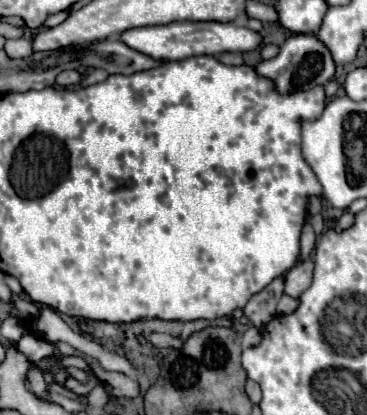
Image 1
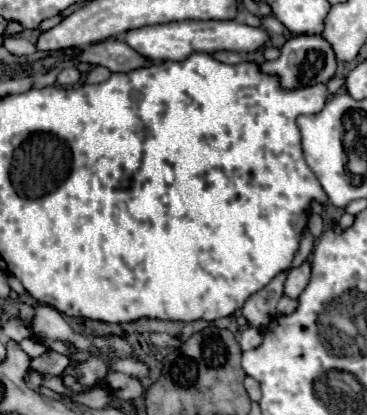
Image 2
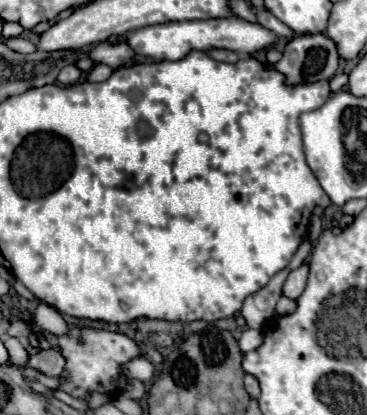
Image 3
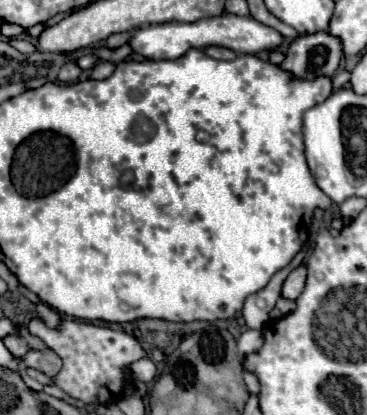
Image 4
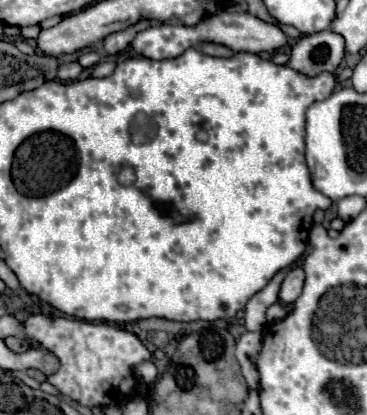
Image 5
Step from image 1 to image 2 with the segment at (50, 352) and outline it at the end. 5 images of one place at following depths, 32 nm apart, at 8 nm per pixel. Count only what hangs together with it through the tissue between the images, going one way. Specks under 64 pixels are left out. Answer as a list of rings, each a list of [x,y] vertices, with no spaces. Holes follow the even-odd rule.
[[[30,338],[22,340],[22,342],[20,342],[20,346],[22,346],[22,350],[24,350],[30,358],[36,358],[36,356],[40,356],[40,354],[44,354],[44,352],[46,352],[46,348],[44,348],[42,344],[38,344],[38,342],[30,340]]]

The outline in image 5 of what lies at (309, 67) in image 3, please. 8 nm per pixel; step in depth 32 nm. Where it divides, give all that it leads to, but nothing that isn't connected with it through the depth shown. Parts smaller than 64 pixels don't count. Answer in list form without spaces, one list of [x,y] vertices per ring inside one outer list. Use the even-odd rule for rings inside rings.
[[[322,30],[318,34],[302,36],[294,46],[290,54],[290,68],[316,76],[320,72],[334,72],[344,58],[344,38],[336,32]]]

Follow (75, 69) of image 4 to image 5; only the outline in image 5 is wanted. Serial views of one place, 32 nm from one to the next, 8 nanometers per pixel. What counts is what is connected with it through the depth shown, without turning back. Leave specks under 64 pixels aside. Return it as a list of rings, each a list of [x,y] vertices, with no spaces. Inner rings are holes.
[[[68,62],[68,64],[62,64],[58,68],[58,80],[62,82],[70,82],[70,80],[76,80],[82,72],[82,66],[78,62]]]

